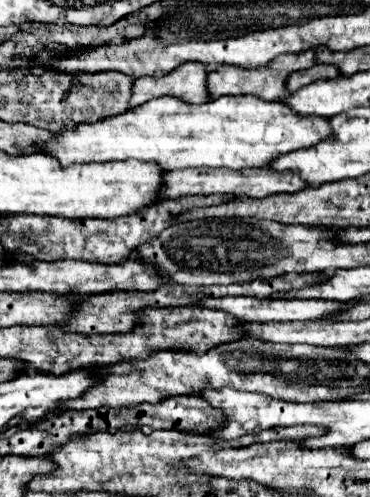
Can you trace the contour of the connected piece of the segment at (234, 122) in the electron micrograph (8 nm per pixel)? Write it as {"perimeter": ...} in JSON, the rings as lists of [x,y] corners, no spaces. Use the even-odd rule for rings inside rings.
{"perimeter":[[[250,94],[240,96],[222,96],[218,100],[210,100],[198,106],[190,106],[182,100],[162,96],[154,98],[134,110],[128,110],[120,116],[106,118],[92,126],[78,126],[76,130],[64,130],[54,138],[54,150],[46,150],[56,156],[62,166],[74,162],[110,162],[110,160],[140,160],[140,162],[156,162],[166,170],[182,170],[182,168],[260,168],[270,166],[280,154],[294,152],[300,148],[316,146],[318,142],[332,136],[332,128],[328,118],[322,116],[304,116],[292,110],[282,102],[262,102]]]}

